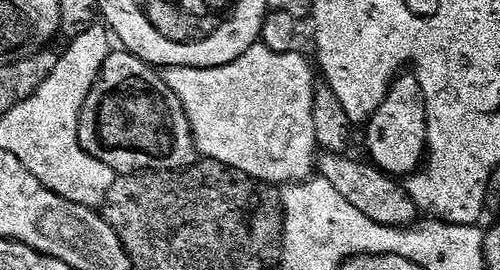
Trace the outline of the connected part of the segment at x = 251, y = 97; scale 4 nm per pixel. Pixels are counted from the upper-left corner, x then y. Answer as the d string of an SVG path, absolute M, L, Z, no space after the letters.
M257 43L251 45L241 57L222 67L165 68L162 80L168 86L168 91L180 100L180 105L188 116L188 126L192 128L196 152L201 158L229 165L231 169L242 171L256 181L280 187L285 183L309 180L318 165L318 146L312 114L316 81L312 79L313 62L309 61L300 51L275 53L263 43Z

